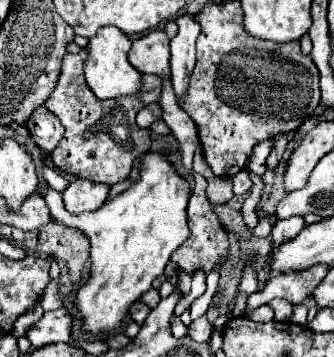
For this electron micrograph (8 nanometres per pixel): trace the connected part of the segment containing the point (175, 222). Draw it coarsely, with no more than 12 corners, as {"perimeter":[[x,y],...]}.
{"perimeter":[[147,152],[139,182],[53,220],[91,240],[73,300],[91,336],[123,328],[189,236],[189,184]]}

